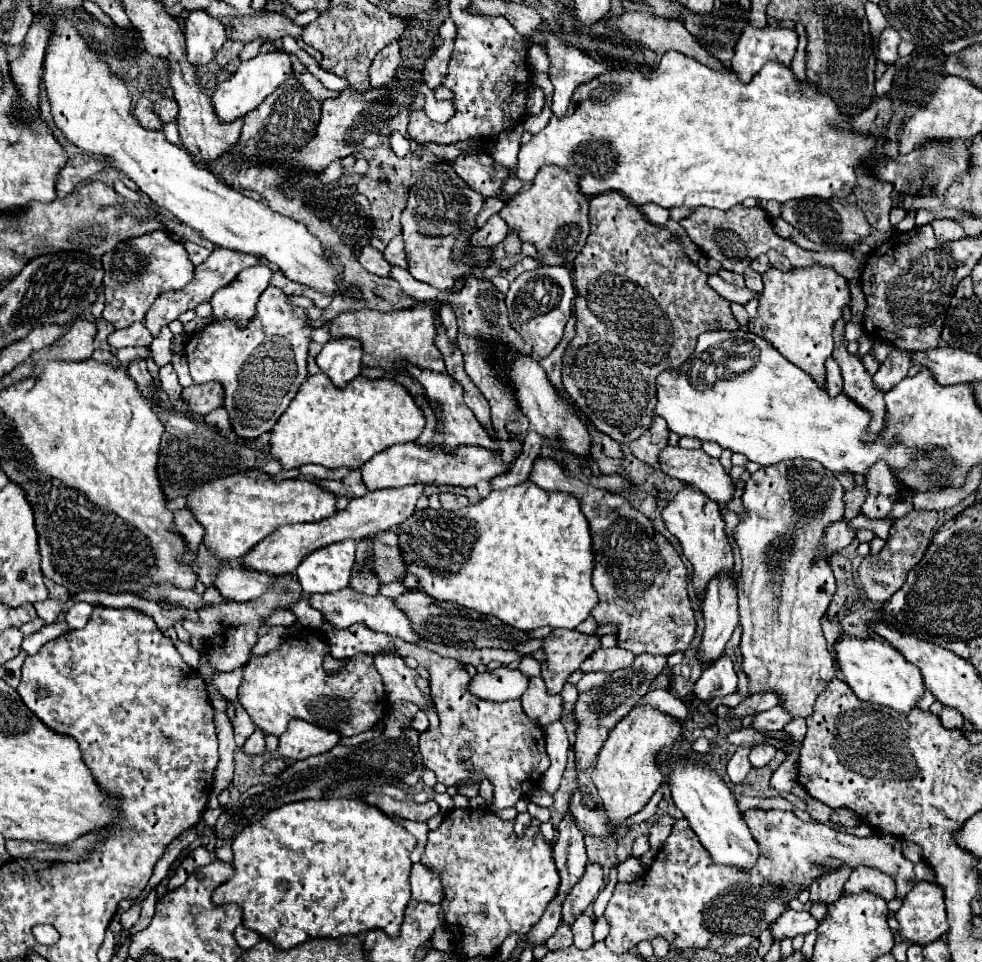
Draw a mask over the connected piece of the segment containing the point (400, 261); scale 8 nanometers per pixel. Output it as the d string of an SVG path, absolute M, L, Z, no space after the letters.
M400 235L400 237L394 237L394 239L386 245L384 257L386 257L392 265L398 265L398 267L408 269L408 255L404 255L404 239L402 239L402 235Z

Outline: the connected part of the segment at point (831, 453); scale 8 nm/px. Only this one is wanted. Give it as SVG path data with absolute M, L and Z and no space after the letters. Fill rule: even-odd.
M708 331L698 337L698 345L690 359L682 365L680 371L664 371L656 379L658 403L654 413L664 417L670 431L680 437L698 437L700 441L716 441L724 449L732 449L736 453L746 455L750 461L760 465L774 465L784 459L816 459L826 469L836 473L850 475L866 475L876 461L886 461L894 479L902 487L910 487L914 493L936 491L932 483L928 483L928 475L948 475L952 471L952 463L944 457L944 453L934 447L928 451L908 451L898 439L884 439L882 431L876 433L874 441L864 439L868 435L868 425L872 421L872 413L860 407L856 401L846 399L844 393L830 397L824 387L820 387L806 371L784 359L776 347L772 347L762 337L756 337L752 331ZM754 369L754 377L748 373Z

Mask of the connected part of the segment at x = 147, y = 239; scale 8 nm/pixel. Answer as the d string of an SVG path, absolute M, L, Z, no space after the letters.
M154 231L142 237L128 239L120 243L114 251L102 255L104 265L104 297L106 307L102 317L114 325L114 329L124 329L136 321L144 321L146 311L156 301L160 293L178 291L194 277L194 265L180 241L170 239L166 231Z

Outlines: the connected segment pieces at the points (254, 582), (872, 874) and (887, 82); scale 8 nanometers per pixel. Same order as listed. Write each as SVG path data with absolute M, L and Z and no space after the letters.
M226 565L218 579L214 581L214 587L232 601L252 601L260 595L268 593L274 585L274 579L268 575L260 575L256 571L248 571L242 565Z
M856 867L844 885L844 893L860 893L862 889L872 891L886 901L896 897L896 881L890 875L884 875L882 871L870 867Z
M887 65L886 72L883 74L881 78L876 80L875 95L877 97L882 97L882 95L885 95L888 91L890 91L895 71L896 68L894 65Z

